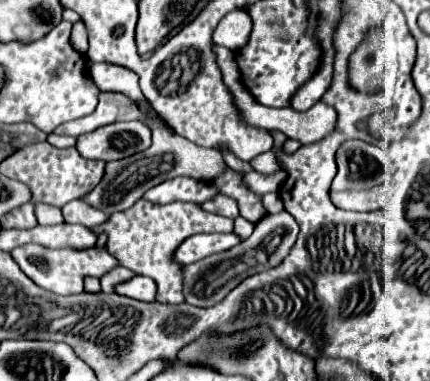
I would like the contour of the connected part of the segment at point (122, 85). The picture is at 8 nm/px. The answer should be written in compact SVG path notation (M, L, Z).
M92 63L90 75L100 91L118 91L136 101L144 99L136 75L126 67L112 67L112 63Z

